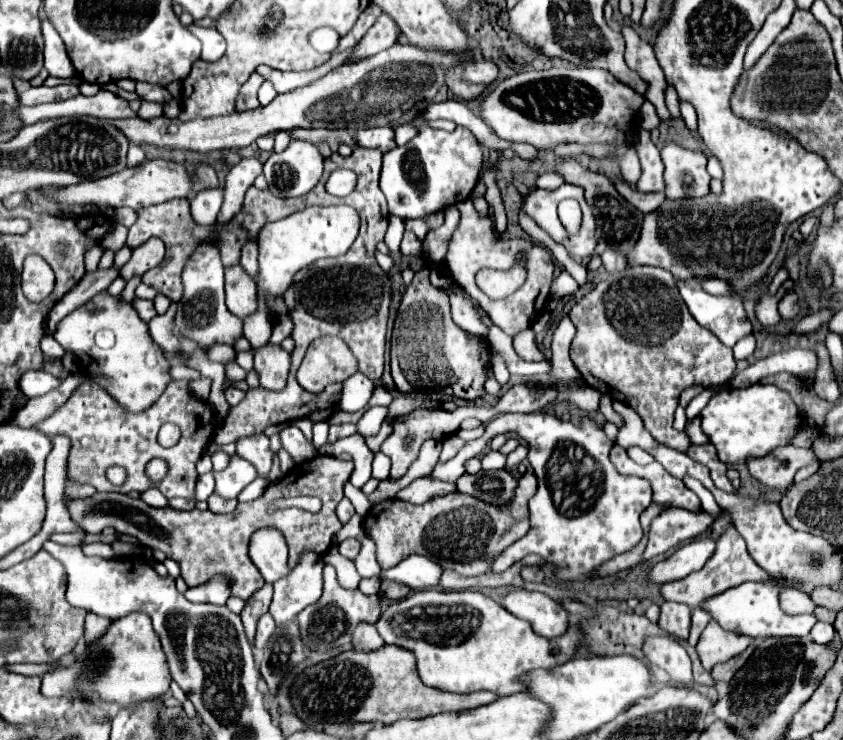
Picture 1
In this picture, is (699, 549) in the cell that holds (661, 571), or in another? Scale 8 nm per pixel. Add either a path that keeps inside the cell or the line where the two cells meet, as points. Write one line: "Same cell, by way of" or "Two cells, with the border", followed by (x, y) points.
Same cell, by way of (683, 567)

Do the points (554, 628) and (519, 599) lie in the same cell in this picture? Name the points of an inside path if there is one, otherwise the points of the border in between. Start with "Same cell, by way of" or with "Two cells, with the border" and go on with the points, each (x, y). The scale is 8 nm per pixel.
Same cell, by way of (552, 621)

